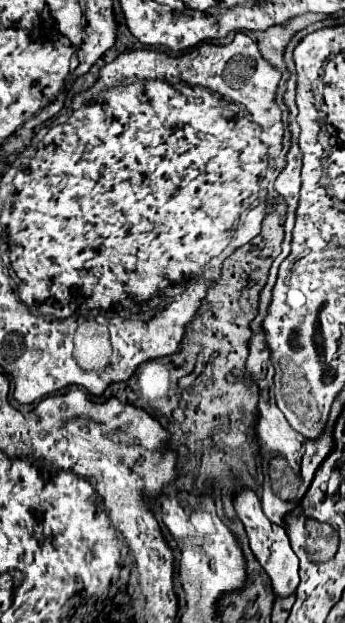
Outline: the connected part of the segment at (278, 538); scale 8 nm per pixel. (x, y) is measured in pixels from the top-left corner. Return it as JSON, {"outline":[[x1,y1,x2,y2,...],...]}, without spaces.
{"outline":[[242,487,240,491,236,491,232,495,232,501,234,501,234,509,236,509,238,519,244,523,244,529,248,533,252,553,256,555,258,563,262,565,262,569,268,573,268,577,272,581,274,595,280,597,280,599,294,595,296,589,298,589,298,583,300,583,298,557,290,547,290,539,288,539,284,527,280,527,280,525,266,519,264,511,262,511,262,505,260,505,260,499,258,499,258,495,256,495,256,491,252,487]]}

